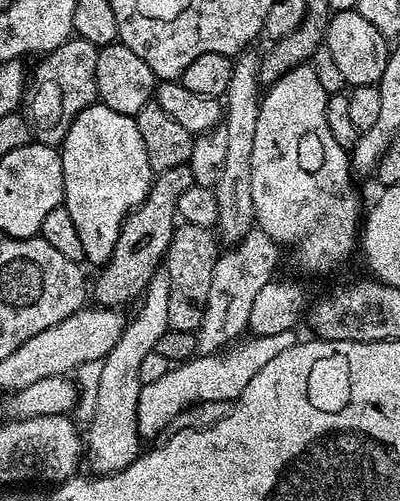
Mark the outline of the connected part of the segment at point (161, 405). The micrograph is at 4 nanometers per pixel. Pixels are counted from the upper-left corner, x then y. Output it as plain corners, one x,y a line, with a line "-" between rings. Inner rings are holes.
295,330
277,332
277,336
247,336
220,350
218,354
199,354
180,366
179,363
172,365
171,370
165,372
165,376
158,378
155,383
139,388
137,428
140,439
160,437
178,413
201,401
234,403
241,392
245,392
245,384
249,384
249,380
253,380
253,376
257,376
257,372
261,372
261,368
265,368
269,360
274,360
280,352
285,352
285,348
293,348
296,341

